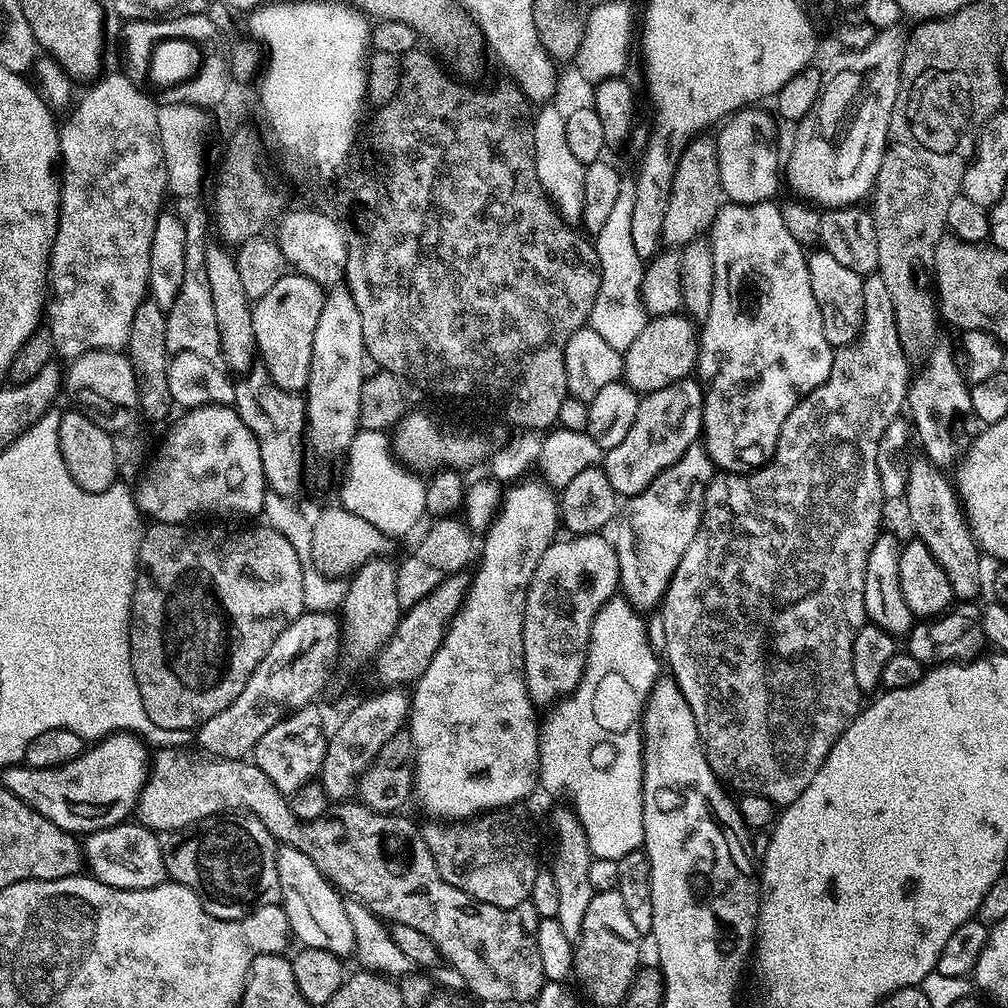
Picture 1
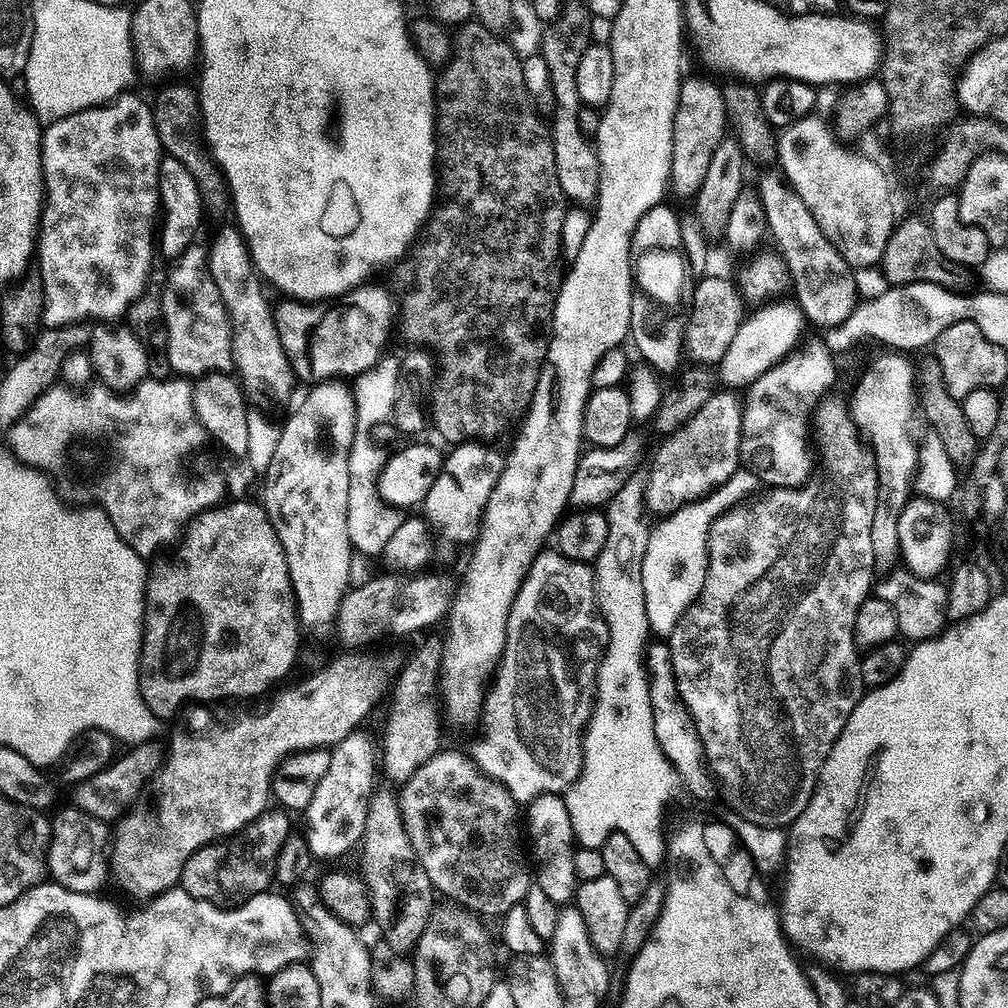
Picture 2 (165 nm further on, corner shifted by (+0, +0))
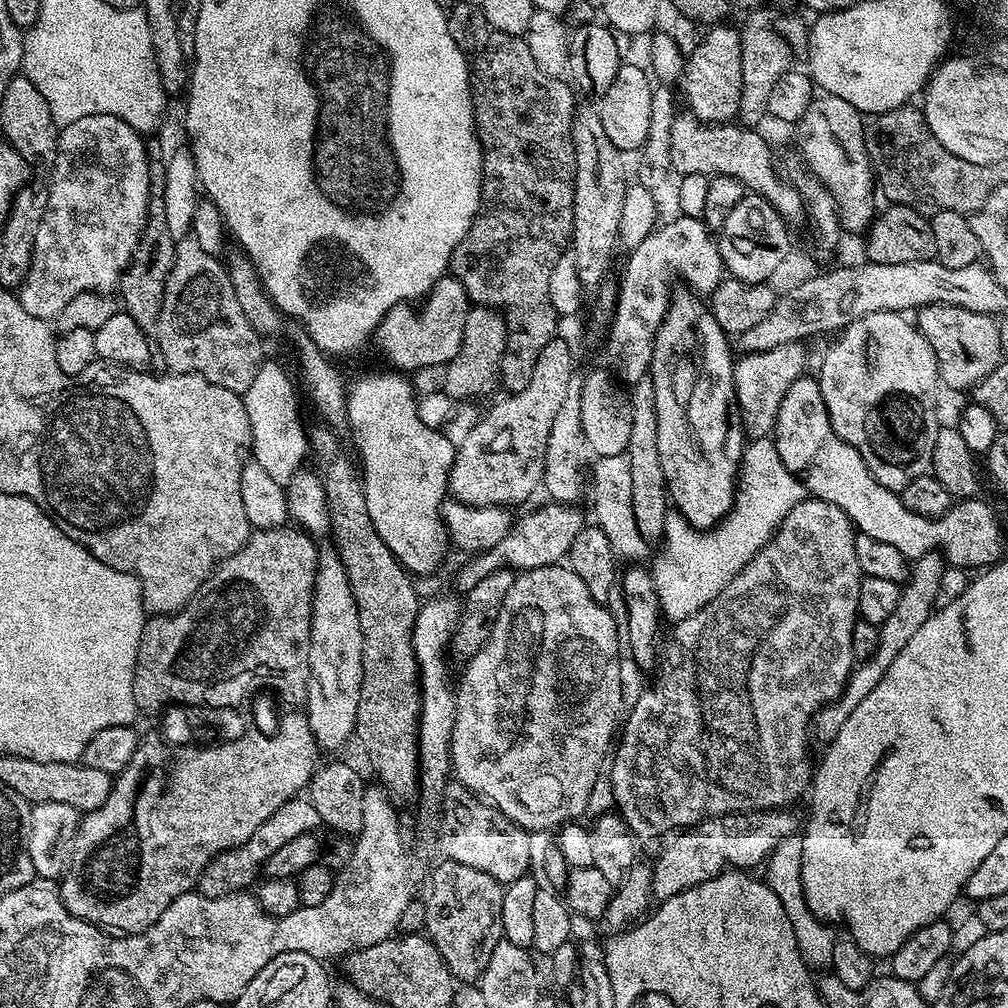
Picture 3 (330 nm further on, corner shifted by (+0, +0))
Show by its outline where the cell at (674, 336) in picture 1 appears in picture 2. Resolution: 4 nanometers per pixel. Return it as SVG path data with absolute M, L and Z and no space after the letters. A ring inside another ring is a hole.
M708 274L695 281L696 289L692 292L692 313L688 316L688 329L684 332L682 348L690 361L697 365L716 366L723 361L727 347L738 333L738 328L746 317L746 301L740 294L739 287L724 276Z

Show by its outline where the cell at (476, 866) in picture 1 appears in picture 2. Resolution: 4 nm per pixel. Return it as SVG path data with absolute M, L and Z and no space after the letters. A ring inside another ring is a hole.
M439 750L430 759L421 766L419 770L408 781L406 781L398 792L400 801L401 818L404 820L405 832L409 836L409 842L413 846L413 854L415 863L420 863L420 868L424 871L424 876L429 885L437 893L440 892L444 896L449 896L449 901L455 902L457 905L463 906L481 917L496 916L503 917L505 912L508 912L514 907L523 905L524 900L528 897L528 891L534 887L534 872L530 867L529 857L526 855L526 844L522 839L520 841L520 832L522 836L522 808L511 794L506 790L504 784L500 784L494 778L490 778L481 772L480 767L476 765L476 761L471 755L460 752L446 752Z

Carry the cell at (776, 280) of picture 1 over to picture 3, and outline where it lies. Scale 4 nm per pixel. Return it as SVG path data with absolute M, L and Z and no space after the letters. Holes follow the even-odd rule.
M808 374L800 375L784 391L784 396L775 405L774 411L776 411L774 441L779 458L789 471L795 474L803 474L802 472L813 464L817 468L816 477L812 480L813 486L821 488L824 491L821 493L830 494L831 499L839 504L845 514L852 519L855 531L859 535L869 536L878 542L887 542L889 546L894 546L909 561L925 556L928 552L939 550L949 565L965 570L973 570L972 568L980 570L985 566L997 563L1001 559L1002 553L1000 551L1004 548L1004 532L1000 529L1000 522L996 518L995 512L986 501L980 500L981 498L964 498L953 503L943 516L929 518L918 514L912 508L906 507L897 493L879 484L870 474L870 470L858 454L858 450L854 450L849 444L839 440L836 432L832 429L832 423L826 410L826 402L822 398L819 379L812 377L811 380Z

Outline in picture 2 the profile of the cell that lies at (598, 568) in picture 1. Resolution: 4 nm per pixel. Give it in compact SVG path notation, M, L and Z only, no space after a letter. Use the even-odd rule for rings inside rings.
M559 550L541 552L530 566L510 612L504 657L484 702L482 722L486 724L486 734L470 749L481 772L504 784L518 802L532 801L547 792L563 793L580 777L584 730L592 717L596 694L596 671L607 646L608 627L598 607L593 569L585 561L572 560Z

